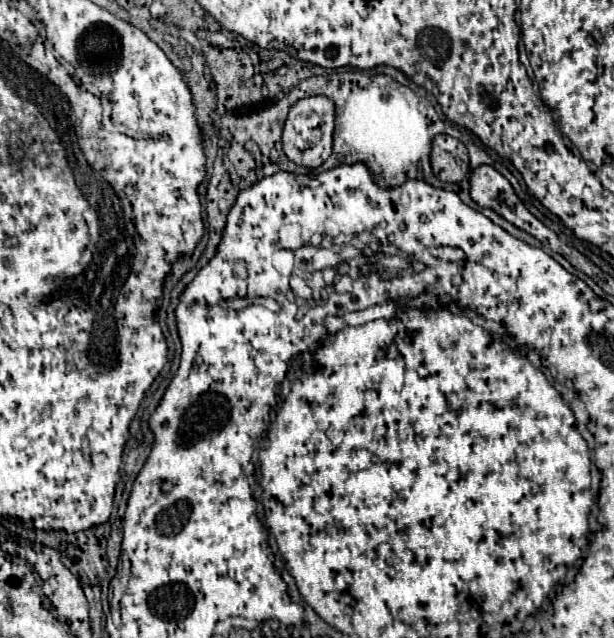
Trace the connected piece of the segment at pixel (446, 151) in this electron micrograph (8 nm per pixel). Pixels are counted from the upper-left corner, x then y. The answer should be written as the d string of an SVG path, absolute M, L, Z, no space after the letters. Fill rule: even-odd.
M435 135L431 141L431 169L445 183L459 183L469 173L465 145L451 135Z

